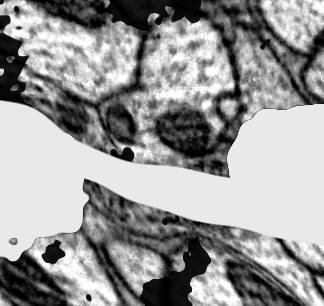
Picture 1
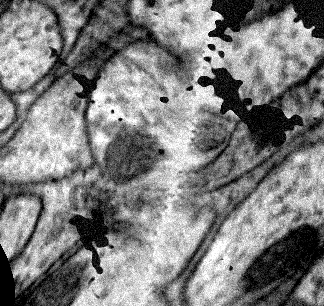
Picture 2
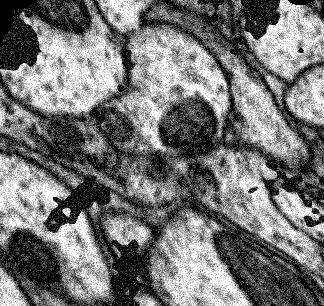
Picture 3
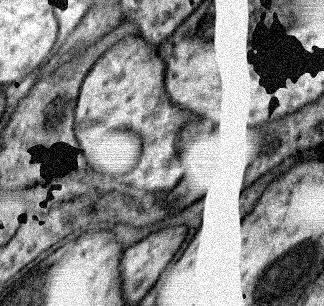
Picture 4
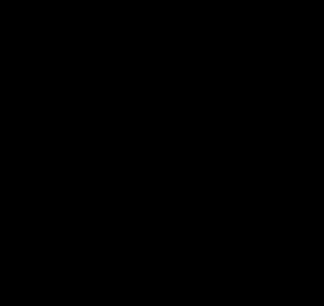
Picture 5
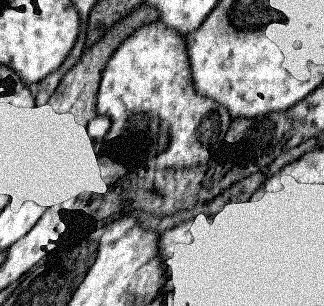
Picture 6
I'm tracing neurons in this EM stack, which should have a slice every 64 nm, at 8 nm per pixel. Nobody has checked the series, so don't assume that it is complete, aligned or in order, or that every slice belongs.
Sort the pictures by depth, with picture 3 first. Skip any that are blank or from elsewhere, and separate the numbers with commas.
3, 6, 1, 2, 4

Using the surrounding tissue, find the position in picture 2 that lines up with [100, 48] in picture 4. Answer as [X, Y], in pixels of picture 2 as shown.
[102, 57]

